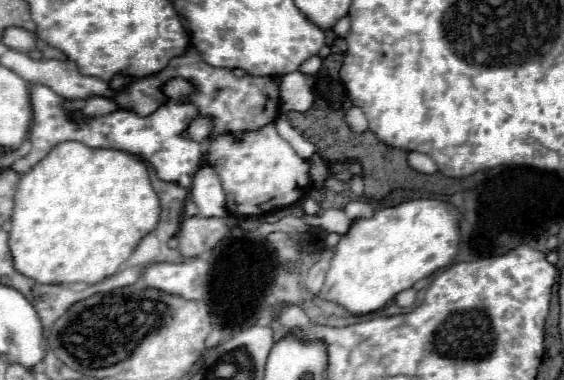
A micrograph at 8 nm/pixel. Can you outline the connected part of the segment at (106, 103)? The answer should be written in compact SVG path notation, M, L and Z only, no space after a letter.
M92 96L86 106L82 108L82 114L86 116L104 116L116 110L116 100L108 96Z

